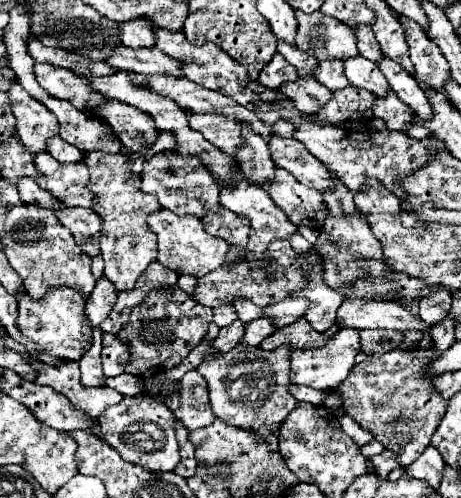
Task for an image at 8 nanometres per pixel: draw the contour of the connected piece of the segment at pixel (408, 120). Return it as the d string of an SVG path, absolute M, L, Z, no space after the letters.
M390 93L384 101L376 99L372 113L376 119L382 119L390 131L406 131L412 125L412 109L404 105L394 93Z

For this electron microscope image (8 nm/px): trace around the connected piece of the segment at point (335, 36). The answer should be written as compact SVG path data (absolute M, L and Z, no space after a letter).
M296 11L298 19L298 33L296 33L296 47L304 53L316 57L318 61L326 59L340 59L346 61L358 55L356 49L356 35L340 21L324 15L322 11L316 13L300 13Z

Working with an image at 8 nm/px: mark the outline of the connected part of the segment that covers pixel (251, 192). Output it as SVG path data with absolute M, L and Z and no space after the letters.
M236 169L236 173L232 173L234 185L232 189L228 189L228 185L220 185L220 201L226 209L230 209L236 215L242 215L246 219L250 219L250 243L248 243L248 251L252 251L258 259L256 261L270 261L270 257L266 255L268 245L272 239L290 239L296 233L296 225L292 225L292 221L286 217L286 213L274 205L274 201L268 197L268 193L264 193L262 187L252 185L246 181L244 173L240 173L240 169Z

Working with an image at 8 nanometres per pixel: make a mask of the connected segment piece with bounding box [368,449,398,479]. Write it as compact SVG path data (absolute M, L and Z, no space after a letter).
M388 449L382 451L380 455L370 457L368 461L372 463L372 467L374 467L374 475L376 475L378 479L386 479L388 473L390 473L392 469L398 467L398 465L396 465L396 457L392 457L392 453L388 453Z

